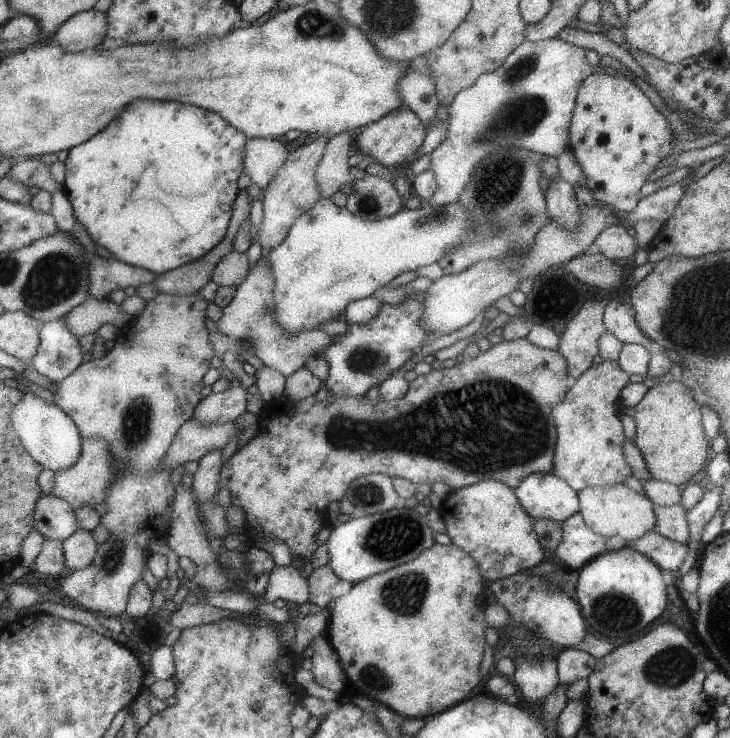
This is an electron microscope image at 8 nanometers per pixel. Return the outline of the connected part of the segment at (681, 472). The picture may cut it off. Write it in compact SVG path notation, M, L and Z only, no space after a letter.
M677 380L658 383L647 390L646 395L635 407L635 446L643 455L652 477L678 487L699 474L708 458L708 440L702 426L700 406L692 392Z

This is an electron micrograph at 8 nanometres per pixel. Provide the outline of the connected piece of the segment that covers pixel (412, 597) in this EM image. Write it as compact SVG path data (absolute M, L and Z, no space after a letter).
M435 543L433 547L422 552L422 555L418 556L418 558L394 567L388 572L370 576L366 580L353 584L352 590L346 596L335 600L326 633L331 646L338 654L348 683L356 687L360 694L370 697L376 703L384 704L394 713L405 717L406 720L415 718L426 720L456 706L458 702L462 703L462 700L468 698L468 694L480 682L480 662L482 662L482 652L484 652L484 642L486 642L484 632L488 630L486 628L487 621L484 620L484 596L482 596L484 586L482 586L482 578L484 576L481 574L481 569L478 568L477 562L468 552L464 552L462 548L458 548L453 543L447 545Z

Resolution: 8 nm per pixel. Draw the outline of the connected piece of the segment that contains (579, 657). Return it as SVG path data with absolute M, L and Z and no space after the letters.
M567 648L562 650L555 660L556 664L558 664L560 683L570 685L576 682L576 680L589 678L590 674L594 672L597 659L588 654L588 652Z

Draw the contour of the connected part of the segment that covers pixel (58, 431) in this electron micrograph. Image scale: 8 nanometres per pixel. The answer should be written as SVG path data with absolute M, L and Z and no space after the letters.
M32 391L22 393L22 400L14 406L12 427L20 434L30 456L44 468L55 472L66 470L80 457L82 439L74 420L71 420L70 416L58 406L46 402Z

